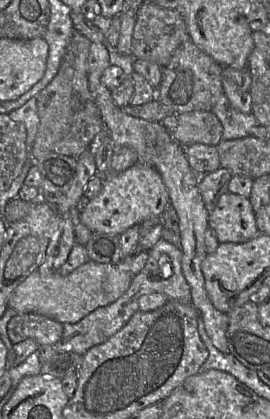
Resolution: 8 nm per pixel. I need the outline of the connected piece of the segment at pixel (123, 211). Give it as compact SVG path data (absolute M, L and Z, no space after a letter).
M105 128L93 139L90 146L102 178L102 189L92 199L87 200L80 212L81 222L92 232L121 235L134 225L161 216L169 204L169 193L157 170L150 165L137 162L127 170L115 173L111 171L111 159L115 144Z

